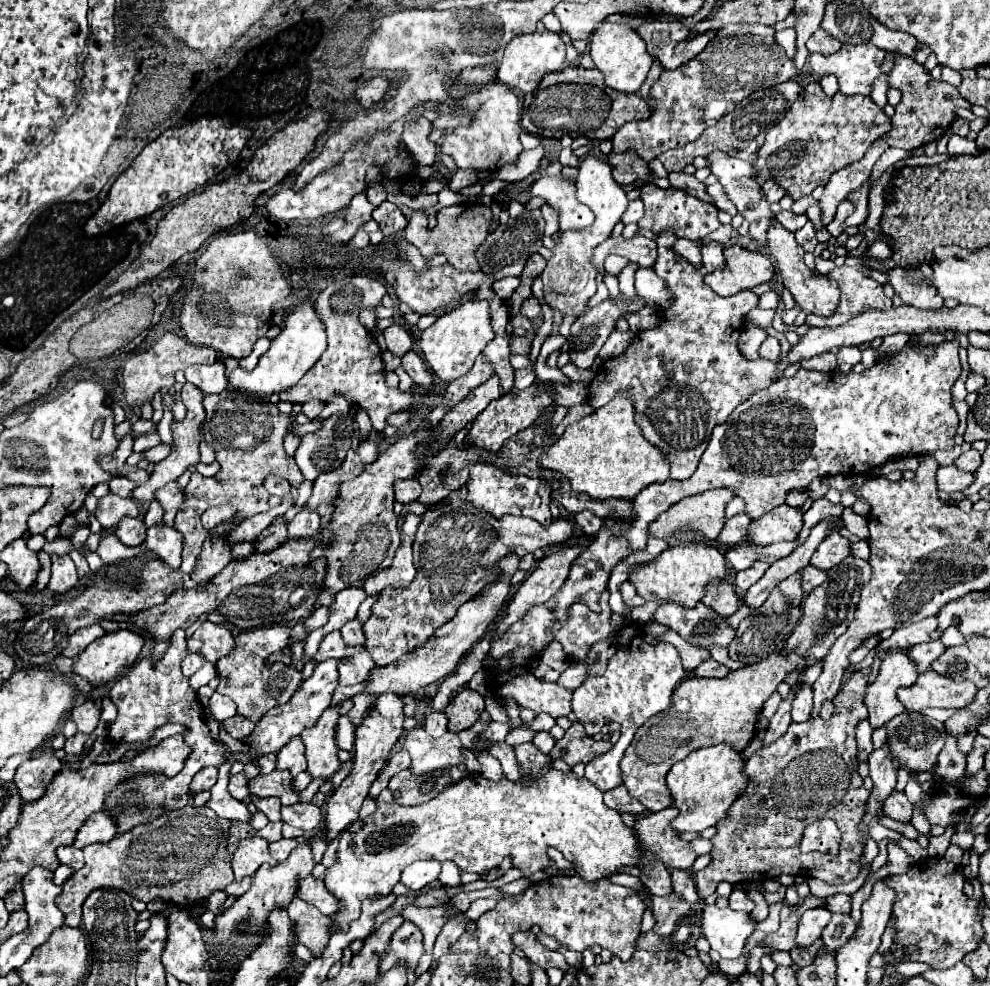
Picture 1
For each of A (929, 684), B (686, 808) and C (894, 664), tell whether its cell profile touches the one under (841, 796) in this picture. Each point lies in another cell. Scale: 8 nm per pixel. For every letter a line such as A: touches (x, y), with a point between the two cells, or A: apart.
A: apart
B: touches (740, 794)
C: touches (864, 704)

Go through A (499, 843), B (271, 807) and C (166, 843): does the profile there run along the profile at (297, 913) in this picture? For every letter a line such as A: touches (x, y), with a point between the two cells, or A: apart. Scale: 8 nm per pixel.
A: touches (332, 924)
B: apart
C: apart

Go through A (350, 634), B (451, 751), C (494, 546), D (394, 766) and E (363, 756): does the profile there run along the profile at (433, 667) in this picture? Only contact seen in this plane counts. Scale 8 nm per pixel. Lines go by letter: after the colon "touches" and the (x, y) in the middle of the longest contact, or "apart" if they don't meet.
A: apart
B: apart
C: touches (457, 610)
D: apart
E: touches (389, 692)

